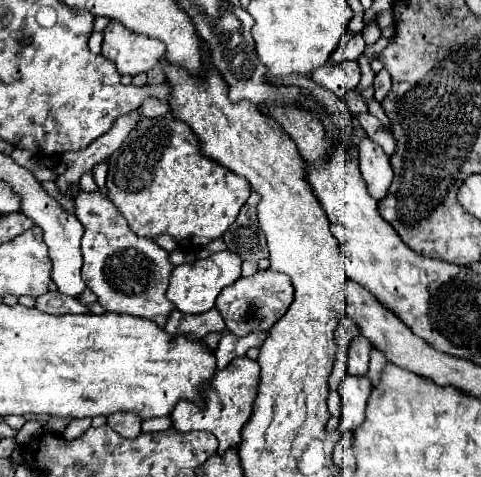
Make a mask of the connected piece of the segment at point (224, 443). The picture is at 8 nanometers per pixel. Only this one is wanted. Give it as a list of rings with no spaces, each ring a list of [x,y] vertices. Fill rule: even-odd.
[[[242,356],[234,358],[226,368],[218,370],[212,382],[206,386],[206,408],[198,408],[188,400],[180,402],[172,412],[172,428],[176,432],[190,432],[190,430],[206,430],[218,438],[218,454],[224,454],[228,448],[236,448],[242,440],[242,428],[252,416],[252,404],[258,394],[258,380],[260,380],[260,366]]]

